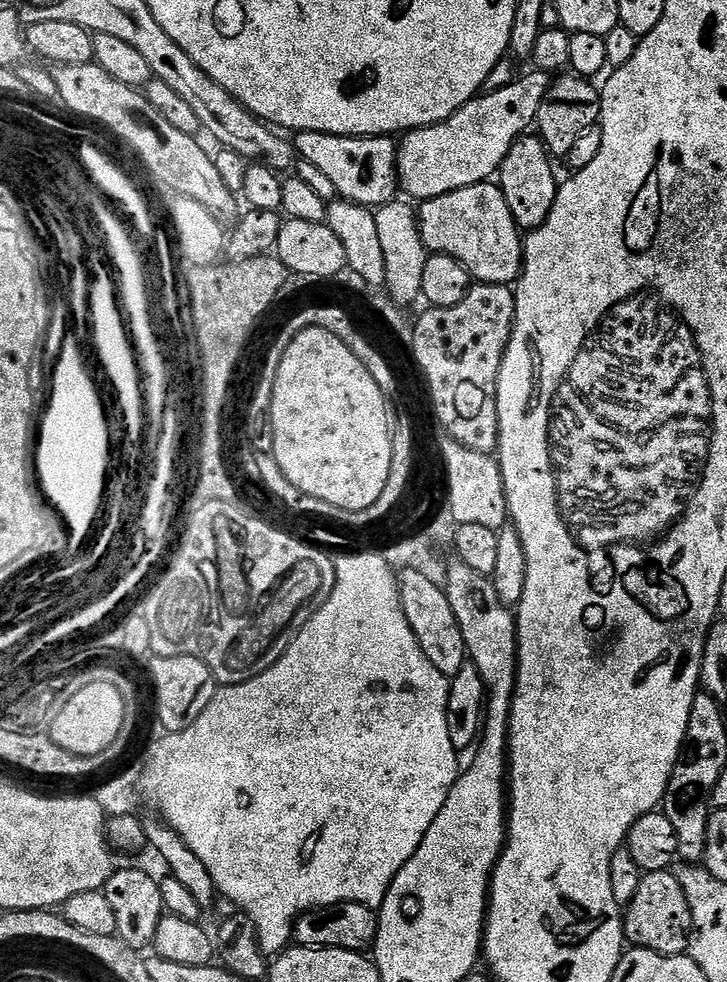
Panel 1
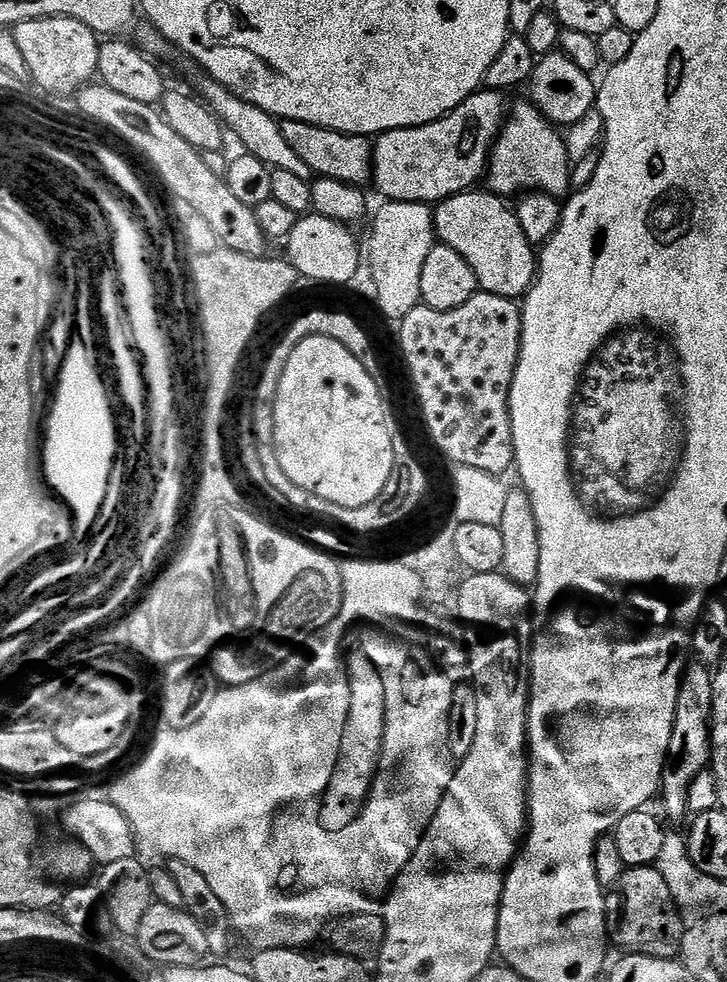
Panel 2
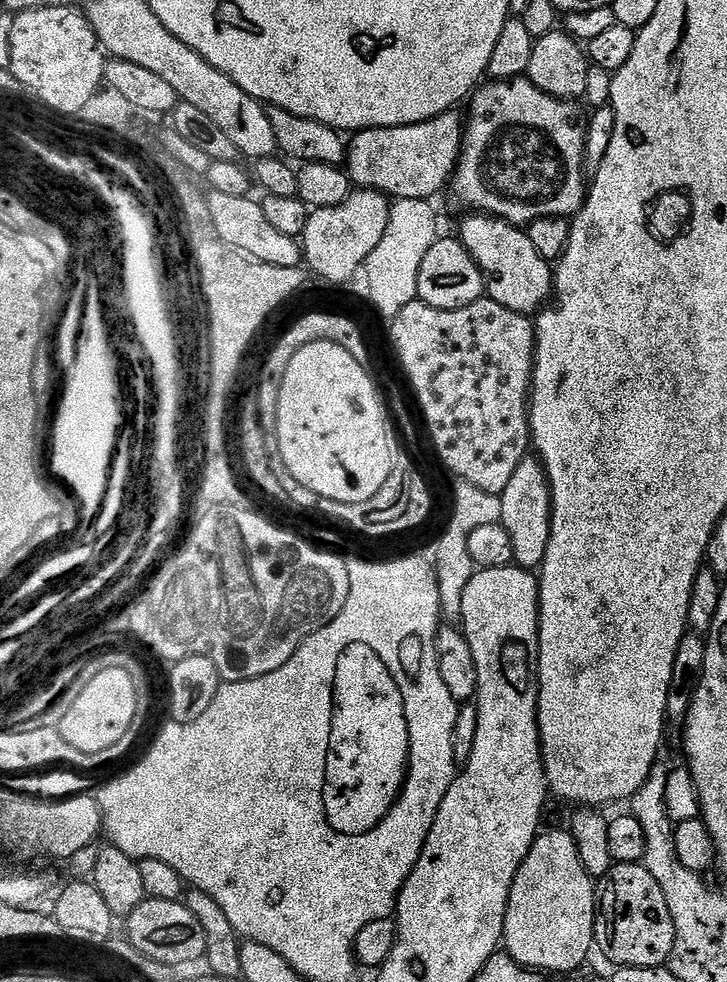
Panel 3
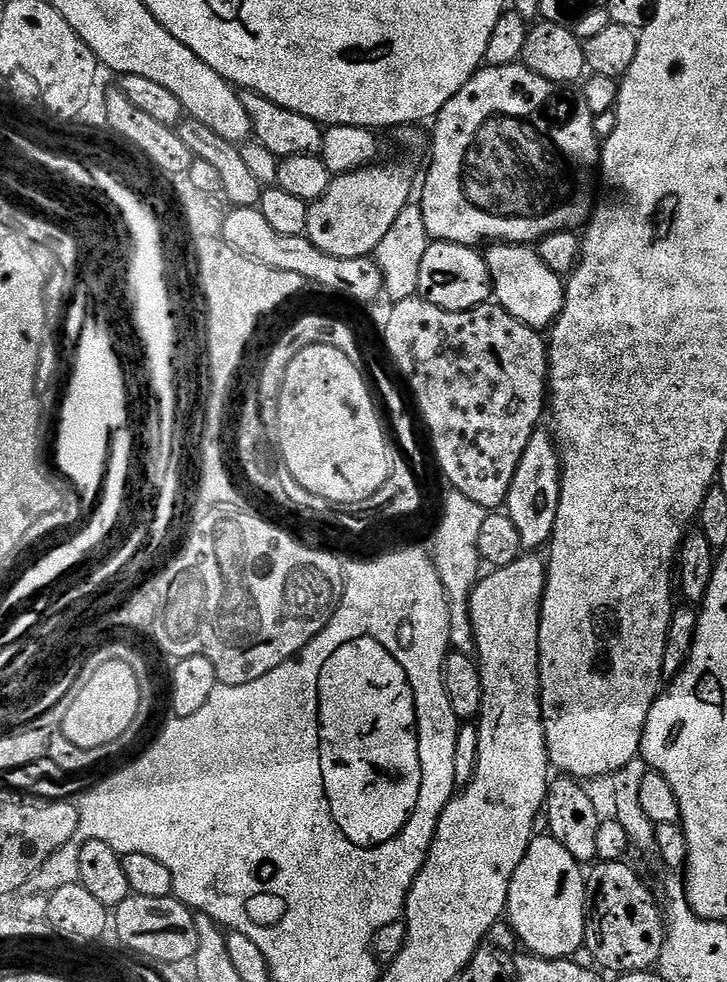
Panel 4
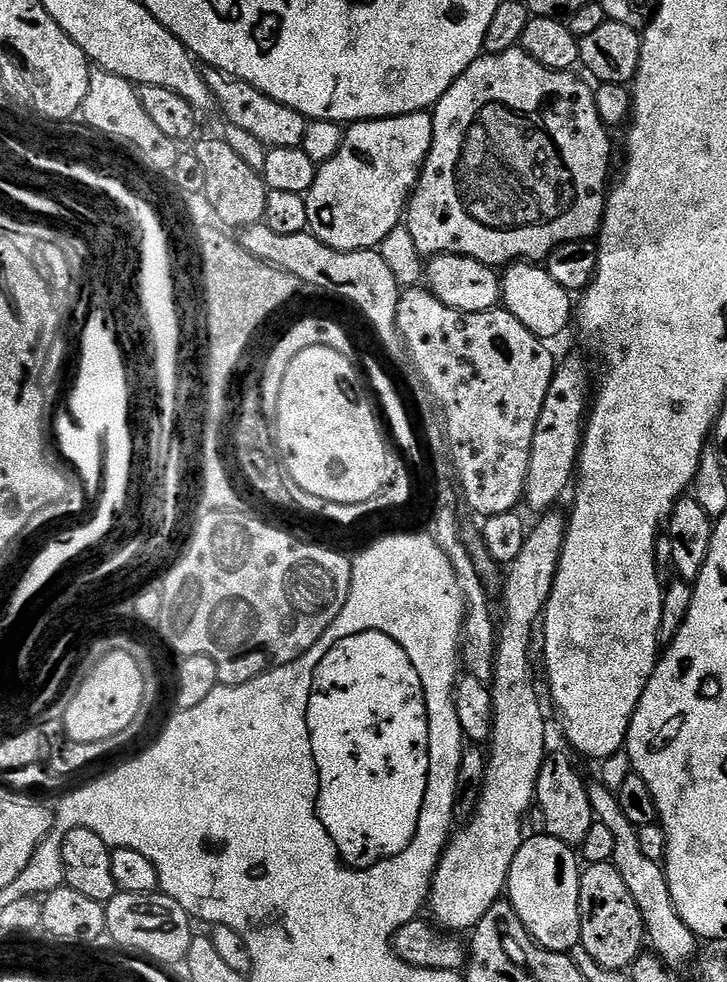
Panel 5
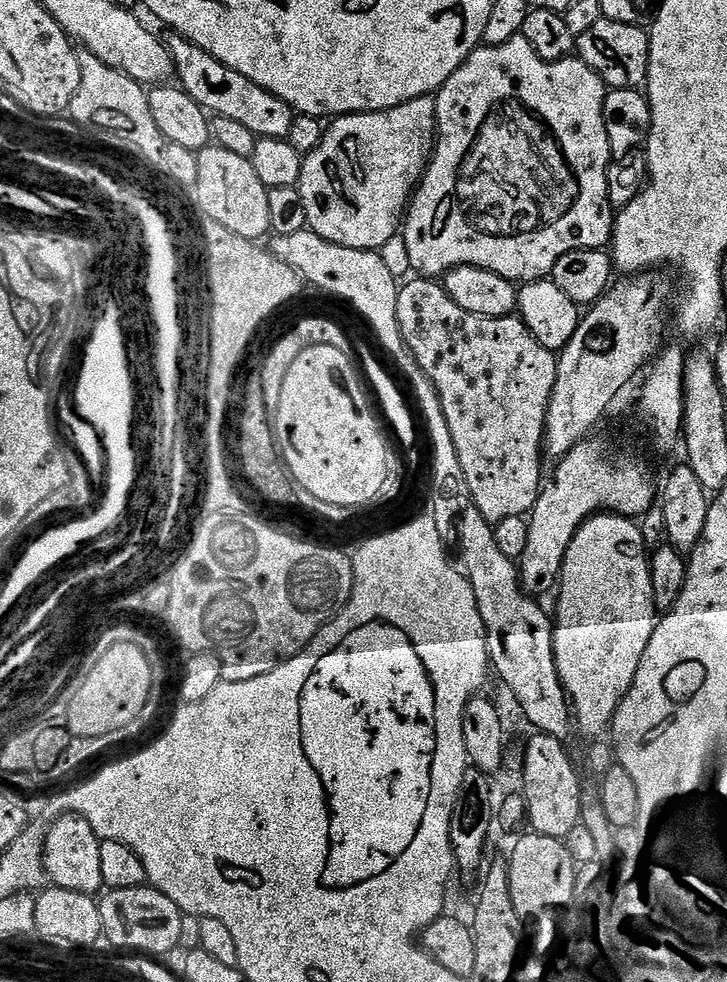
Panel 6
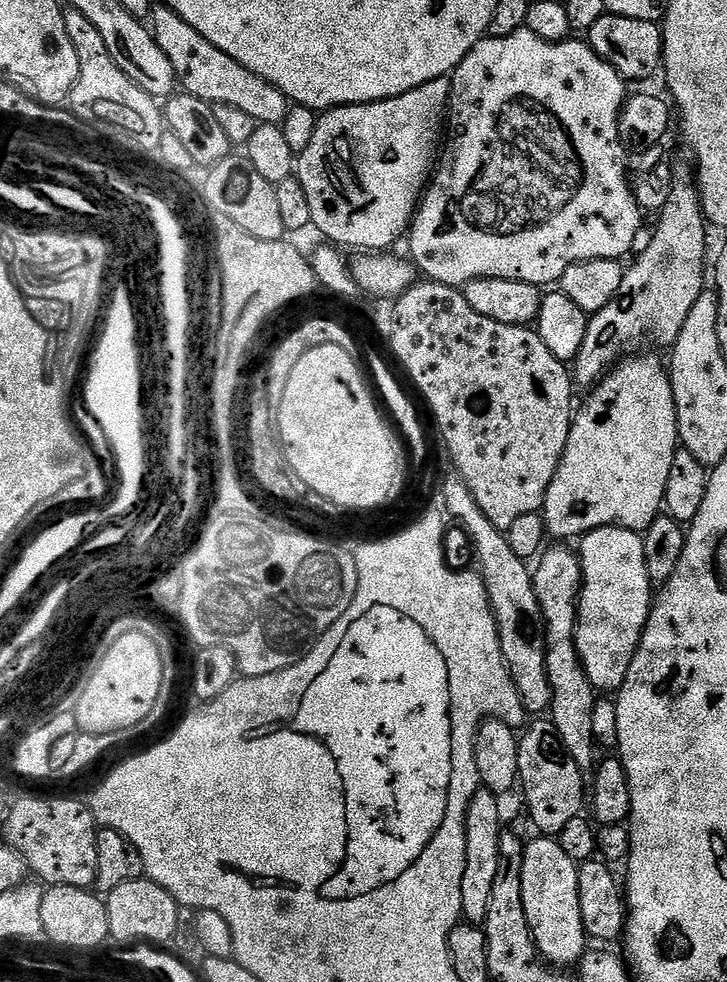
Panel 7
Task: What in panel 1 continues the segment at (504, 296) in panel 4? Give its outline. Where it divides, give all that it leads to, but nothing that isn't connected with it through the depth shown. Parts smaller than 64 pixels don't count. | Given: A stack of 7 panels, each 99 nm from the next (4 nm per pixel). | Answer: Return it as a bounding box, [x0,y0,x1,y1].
[418,182,524,286]

